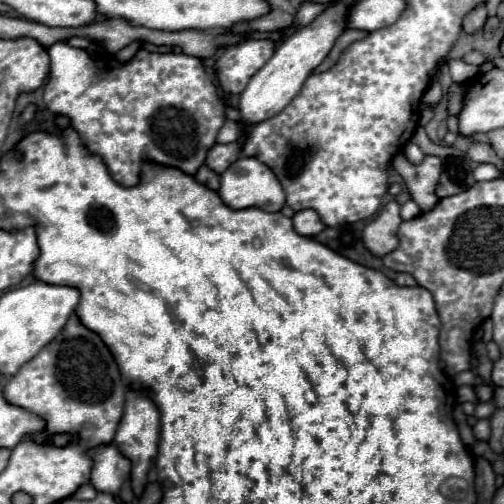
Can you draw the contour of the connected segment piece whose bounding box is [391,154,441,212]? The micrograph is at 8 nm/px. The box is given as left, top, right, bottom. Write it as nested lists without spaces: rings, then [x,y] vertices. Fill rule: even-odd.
[[[397,154],[391,164],[403,176],[405,186],[421,212],[433,210],[433,206],[439,202],[435,188],[441,174],[441,160],[437,156],[425,156],[419,166],[413,166],[403,154]]]

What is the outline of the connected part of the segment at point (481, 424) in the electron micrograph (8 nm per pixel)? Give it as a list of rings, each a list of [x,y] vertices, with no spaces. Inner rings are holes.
[[[481,419],[478,423],[473,427],[473,433],[477,440],[479,441],[487,441],[490,437],[490,424],[489,419]]]

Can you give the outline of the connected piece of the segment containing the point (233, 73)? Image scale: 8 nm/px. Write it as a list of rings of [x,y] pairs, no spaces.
[[[247,40],[243,44],[227,46],[217,60],[217,78],[225,94],[241,94],[253,74],[273,56],[275,42]]]

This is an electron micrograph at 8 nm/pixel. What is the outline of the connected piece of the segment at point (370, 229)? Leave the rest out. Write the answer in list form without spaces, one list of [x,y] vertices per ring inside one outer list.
[[[395,200],[387,202],[379,216],[369,222],[363,230],[363,246],[373,254],[373,256],[385,256],[393,248],[397,248],[397,228],[401,224],[399,216],[399,204]]]

